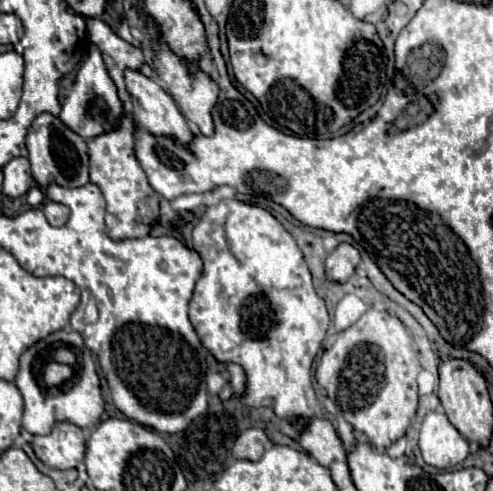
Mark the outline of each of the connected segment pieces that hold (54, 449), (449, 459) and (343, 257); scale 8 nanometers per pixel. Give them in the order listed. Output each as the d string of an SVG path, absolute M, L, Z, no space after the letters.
M57 423L49 435L37 435L31 443L35 455L55 469L73 469L85 457L85 437L77 425Z
M437 411L427 413L423 419L419 433L419 449L423 461L437 469L451 469L463 463L469 455L469 443L449 423L447 415Z
M341 243L327 259L325 259L325 275L333 283L345 283L353 273L359 263L359 251L349 245Z

